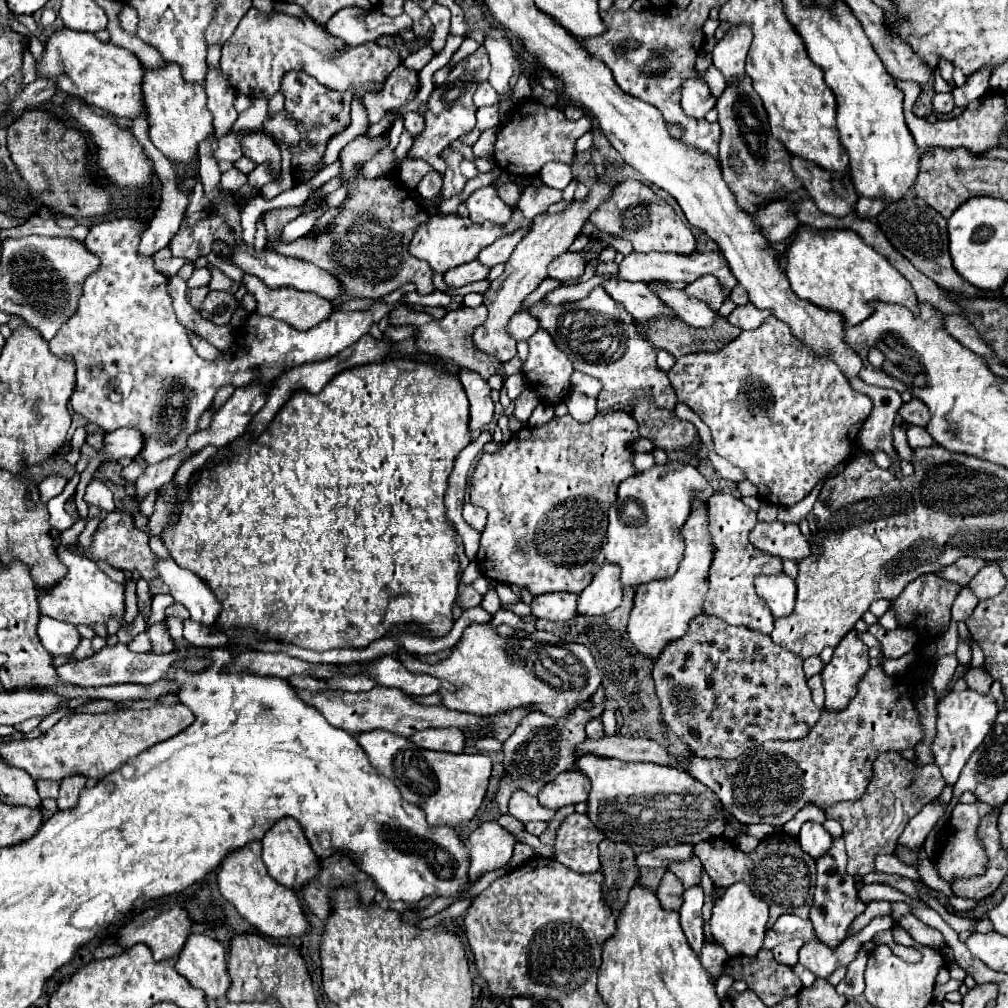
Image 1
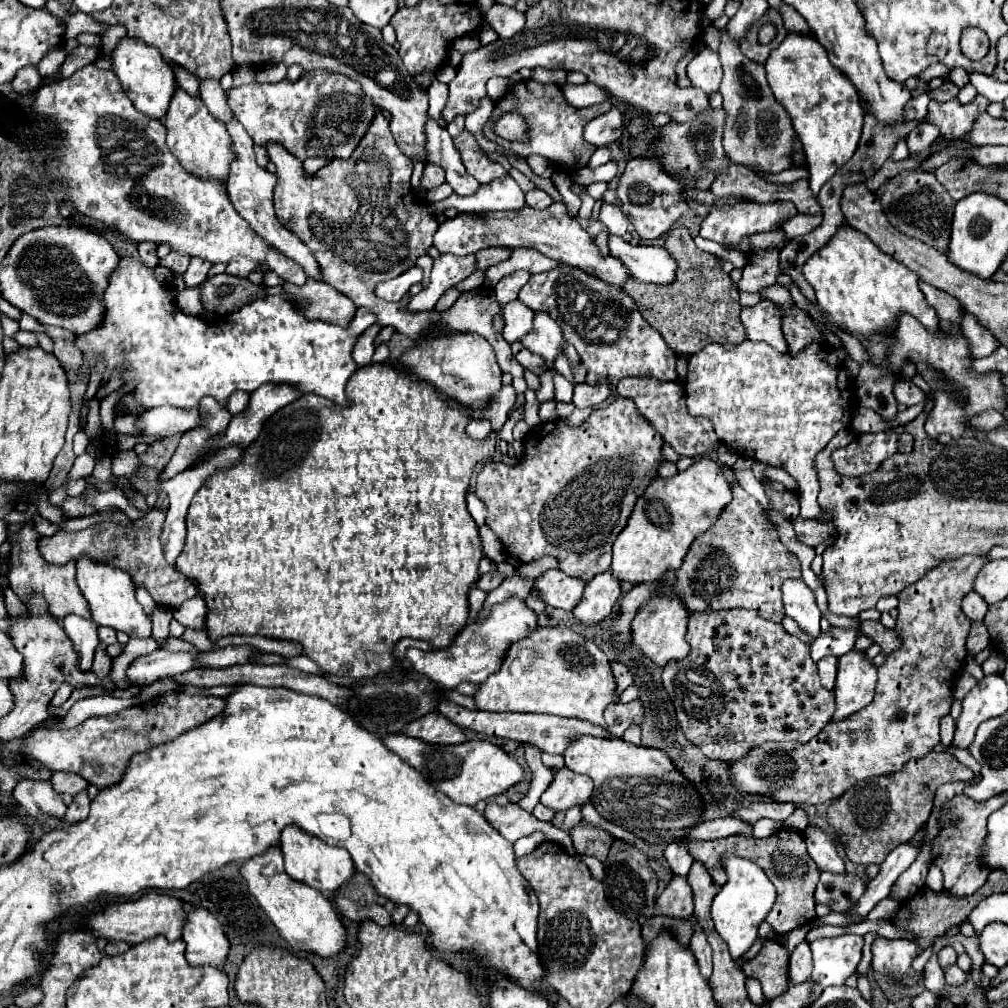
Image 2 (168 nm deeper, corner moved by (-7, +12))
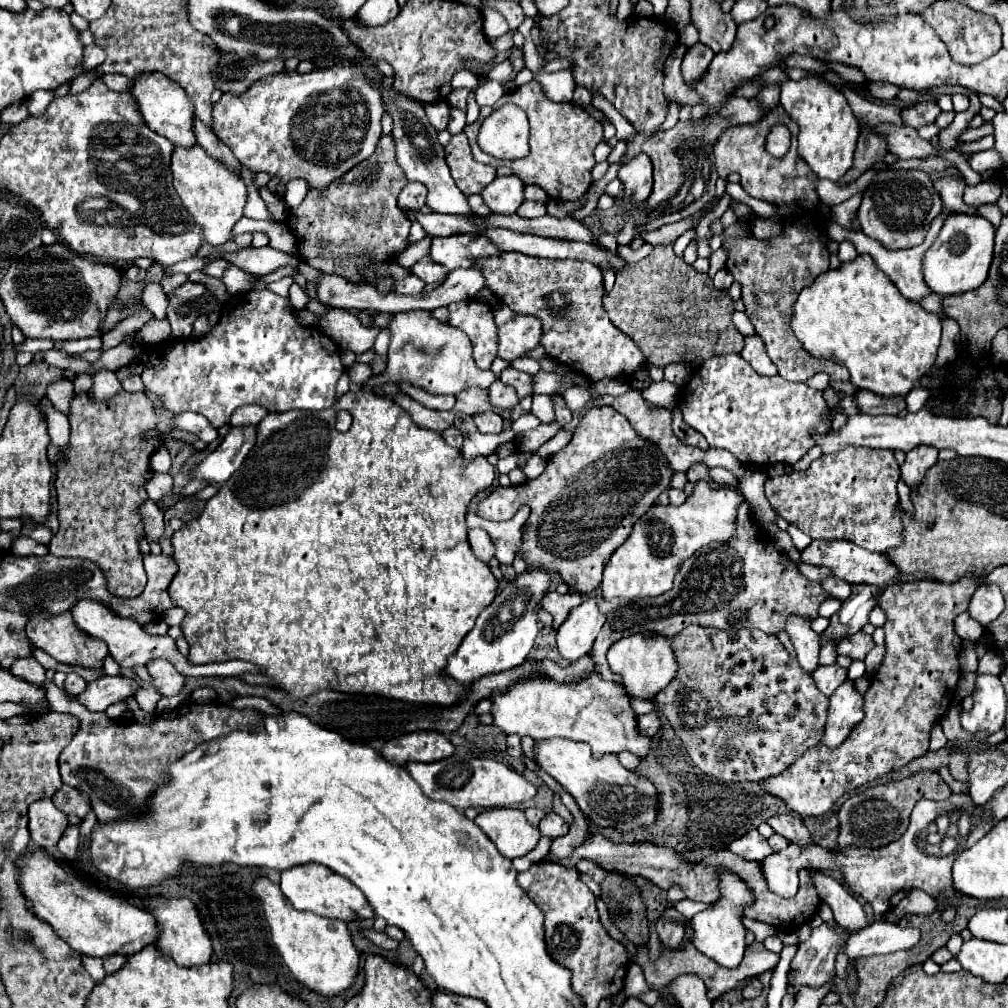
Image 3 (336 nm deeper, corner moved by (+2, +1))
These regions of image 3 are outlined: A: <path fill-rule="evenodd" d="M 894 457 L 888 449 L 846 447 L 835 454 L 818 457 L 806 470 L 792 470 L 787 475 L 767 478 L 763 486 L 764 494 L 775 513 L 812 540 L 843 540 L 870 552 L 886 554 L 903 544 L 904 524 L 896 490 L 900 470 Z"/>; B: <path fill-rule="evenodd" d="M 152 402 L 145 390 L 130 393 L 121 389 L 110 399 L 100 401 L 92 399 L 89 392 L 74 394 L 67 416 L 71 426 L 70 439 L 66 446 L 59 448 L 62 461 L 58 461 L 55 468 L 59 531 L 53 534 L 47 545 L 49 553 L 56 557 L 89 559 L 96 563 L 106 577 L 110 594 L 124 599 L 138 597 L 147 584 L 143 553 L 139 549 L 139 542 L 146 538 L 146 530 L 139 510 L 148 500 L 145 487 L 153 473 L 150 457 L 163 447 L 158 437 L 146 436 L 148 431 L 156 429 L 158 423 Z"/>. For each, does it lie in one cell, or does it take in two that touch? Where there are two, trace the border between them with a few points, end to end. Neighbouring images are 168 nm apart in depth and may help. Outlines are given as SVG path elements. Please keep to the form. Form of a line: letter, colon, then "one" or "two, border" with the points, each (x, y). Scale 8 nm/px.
A: one
B: one

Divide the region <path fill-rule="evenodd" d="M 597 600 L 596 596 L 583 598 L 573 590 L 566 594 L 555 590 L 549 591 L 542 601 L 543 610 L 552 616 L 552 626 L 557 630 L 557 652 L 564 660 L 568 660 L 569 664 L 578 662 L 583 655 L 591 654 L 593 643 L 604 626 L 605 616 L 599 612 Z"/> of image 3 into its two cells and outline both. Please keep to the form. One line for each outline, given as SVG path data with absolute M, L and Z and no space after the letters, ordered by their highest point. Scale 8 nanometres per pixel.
M570 590L569 593L561 594L555 591L549 591L545 595L543 603L543 610L546 610L553 618L553 628L557 630L564 620L570 615L575 607L579 607L583 602L583 596L577 592Z
M598 597L583 598L579 607L557 629L557 652L569 664L578 662L583 655L591 654L593 643L605 623L605 616L599 612Z

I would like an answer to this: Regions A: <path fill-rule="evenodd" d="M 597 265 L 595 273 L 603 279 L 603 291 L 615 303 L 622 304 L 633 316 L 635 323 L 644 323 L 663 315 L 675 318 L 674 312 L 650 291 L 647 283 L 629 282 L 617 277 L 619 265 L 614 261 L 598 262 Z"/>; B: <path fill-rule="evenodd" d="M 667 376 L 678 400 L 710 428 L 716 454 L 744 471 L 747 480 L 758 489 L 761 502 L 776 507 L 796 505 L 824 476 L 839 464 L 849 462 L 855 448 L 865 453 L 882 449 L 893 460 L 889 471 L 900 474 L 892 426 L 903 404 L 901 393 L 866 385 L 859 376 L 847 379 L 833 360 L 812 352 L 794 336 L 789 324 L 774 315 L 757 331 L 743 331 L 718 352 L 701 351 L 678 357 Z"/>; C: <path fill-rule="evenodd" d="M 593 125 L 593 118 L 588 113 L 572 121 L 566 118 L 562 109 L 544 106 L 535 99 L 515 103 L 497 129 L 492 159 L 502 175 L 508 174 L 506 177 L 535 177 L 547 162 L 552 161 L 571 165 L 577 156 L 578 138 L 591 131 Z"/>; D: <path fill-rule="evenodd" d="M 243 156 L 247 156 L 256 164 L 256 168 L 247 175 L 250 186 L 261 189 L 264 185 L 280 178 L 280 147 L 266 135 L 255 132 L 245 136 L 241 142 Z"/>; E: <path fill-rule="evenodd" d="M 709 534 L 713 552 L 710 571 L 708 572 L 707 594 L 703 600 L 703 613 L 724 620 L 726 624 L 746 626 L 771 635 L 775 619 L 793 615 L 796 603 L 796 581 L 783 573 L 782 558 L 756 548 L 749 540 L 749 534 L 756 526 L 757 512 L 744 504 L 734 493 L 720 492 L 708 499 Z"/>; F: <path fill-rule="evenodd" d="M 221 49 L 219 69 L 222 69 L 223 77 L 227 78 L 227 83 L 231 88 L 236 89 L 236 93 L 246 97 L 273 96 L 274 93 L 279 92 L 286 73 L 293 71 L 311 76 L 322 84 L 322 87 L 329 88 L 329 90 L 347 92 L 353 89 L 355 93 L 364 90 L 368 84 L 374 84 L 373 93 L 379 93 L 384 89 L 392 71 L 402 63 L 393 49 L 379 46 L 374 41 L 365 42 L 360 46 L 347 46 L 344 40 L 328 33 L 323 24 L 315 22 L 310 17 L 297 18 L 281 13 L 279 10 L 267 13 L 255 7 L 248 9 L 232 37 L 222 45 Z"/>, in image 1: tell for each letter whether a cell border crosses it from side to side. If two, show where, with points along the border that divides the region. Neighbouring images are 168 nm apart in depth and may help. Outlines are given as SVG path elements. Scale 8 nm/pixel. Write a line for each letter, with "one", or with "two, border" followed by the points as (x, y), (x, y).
A: one
B: two, border (849, 379), (849, 384), (865, 393), (872, 403), (871, 411), (857, 434), (858, 447)
C: one
D: two, border (256, 165), (258, 163), (265, 163), (269, 167), (269, 171), (274, 179)
E: two, border (783, 573), (762, 574), (754, 581), (756, 592), (765, 602), (774, 619)
F: one

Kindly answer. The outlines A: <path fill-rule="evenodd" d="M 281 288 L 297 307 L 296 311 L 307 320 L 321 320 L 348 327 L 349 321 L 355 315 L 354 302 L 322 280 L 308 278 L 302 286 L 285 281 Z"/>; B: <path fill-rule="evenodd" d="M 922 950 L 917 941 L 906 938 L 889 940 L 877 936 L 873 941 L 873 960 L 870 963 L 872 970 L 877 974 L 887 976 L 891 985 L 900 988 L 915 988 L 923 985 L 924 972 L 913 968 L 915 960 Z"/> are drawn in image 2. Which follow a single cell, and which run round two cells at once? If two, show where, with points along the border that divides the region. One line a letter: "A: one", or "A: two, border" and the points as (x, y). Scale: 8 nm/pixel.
A: one
B: one

